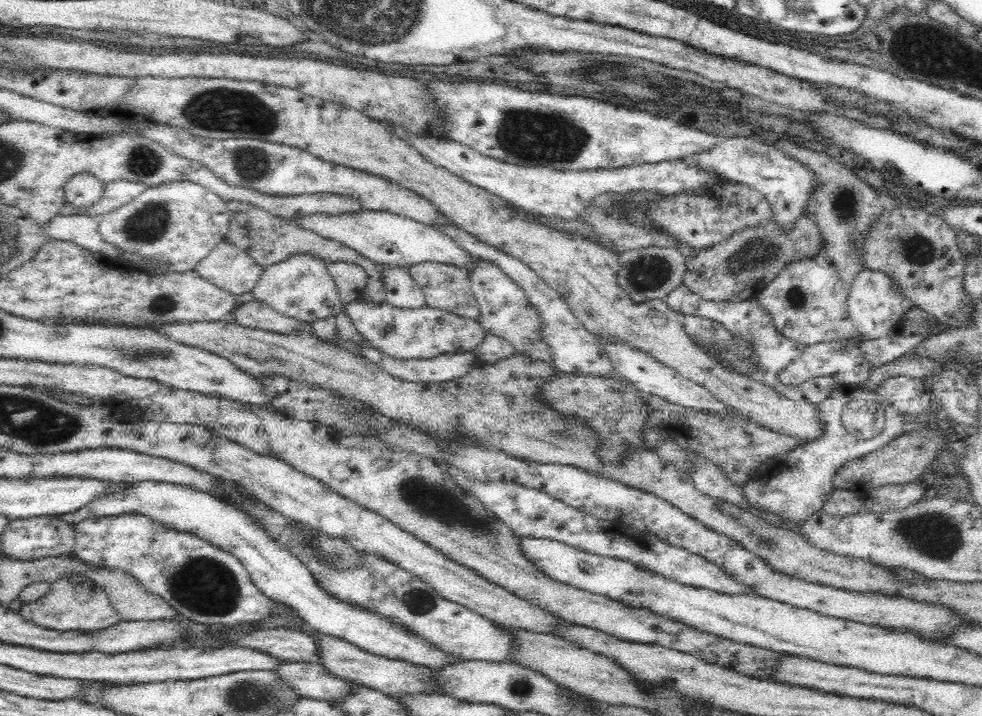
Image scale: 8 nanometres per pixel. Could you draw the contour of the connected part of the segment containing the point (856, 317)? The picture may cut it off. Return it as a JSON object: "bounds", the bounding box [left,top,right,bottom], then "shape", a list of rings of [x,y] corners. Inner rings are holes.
{"bounds":[848,269,914,340],"shape":[[[864,269],[855,278],[848,295],[848,310],[855,329],[862,340],[874,340],[888,333],[896,326],[896,322],[904,315],[904,312],[914,304],[903,294],[900,288],[894,287],[892,279],[883,272]]]}

